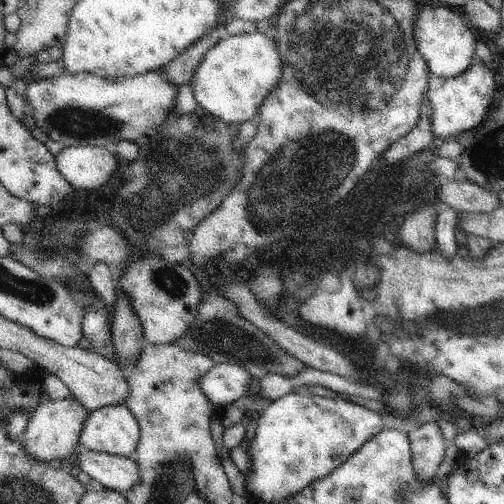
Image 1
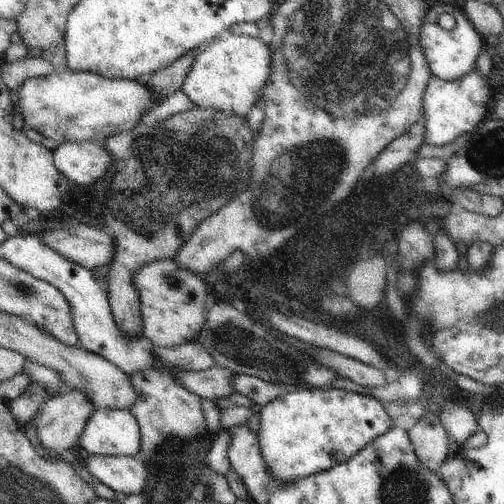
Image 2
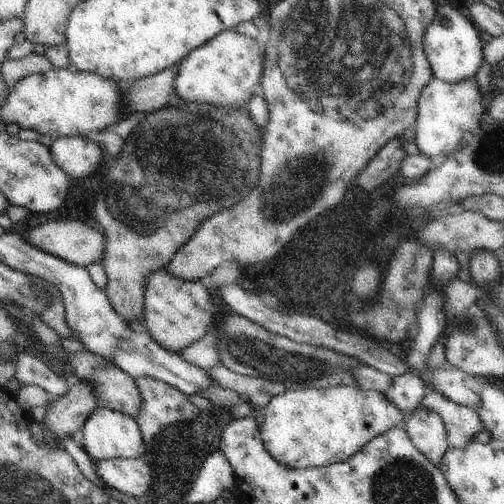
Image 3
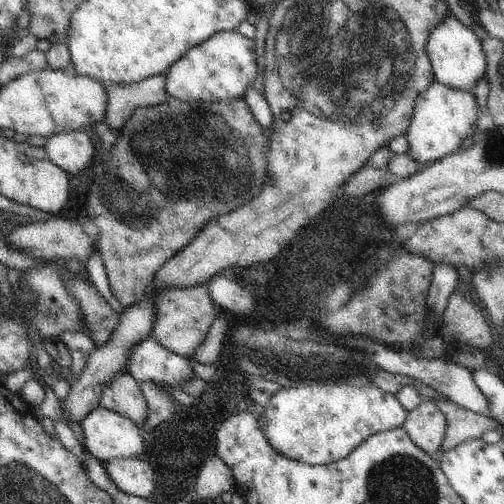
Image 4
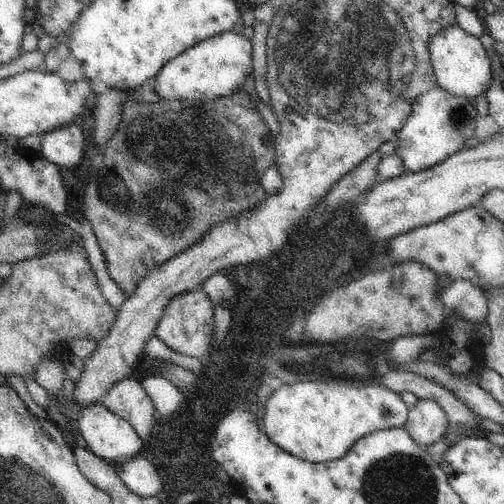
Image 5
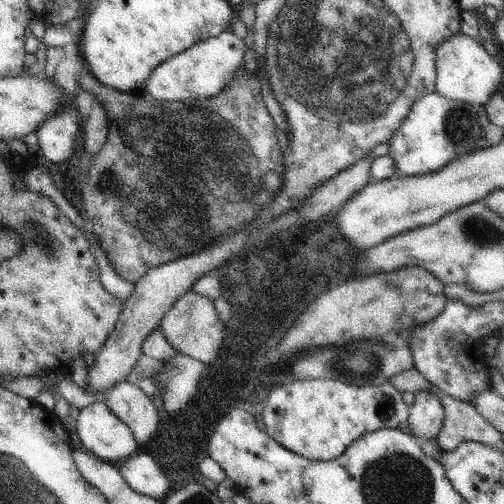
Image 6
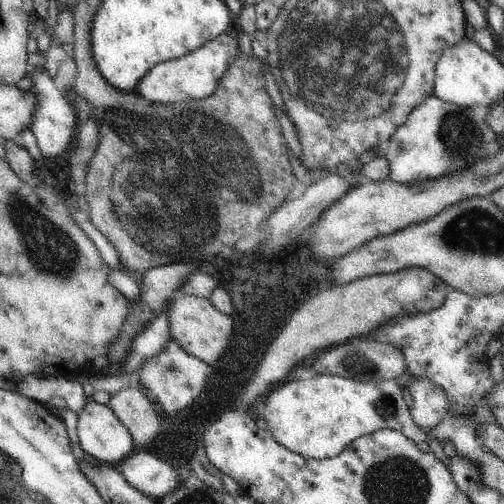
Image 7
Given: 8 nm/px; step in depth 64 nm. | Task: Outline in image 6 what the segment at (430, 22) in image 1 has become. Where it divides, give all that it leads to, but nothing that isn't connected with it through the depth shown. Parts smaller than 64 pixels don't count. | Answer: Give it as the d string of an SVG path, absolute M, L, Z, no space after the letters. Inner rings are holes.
M459 32L453 38L449 38L447 42L443 42L435 54L437 54L435 92L441 94L443 98L453 100L453 102L463 102L463 104L475 102L485 108L489 104L489 100L493 98L493 94L503 90L501 88L501 78L503 78L501 68L493 60L493 56L487 54L487 50L479 44L479 40L473 40Z

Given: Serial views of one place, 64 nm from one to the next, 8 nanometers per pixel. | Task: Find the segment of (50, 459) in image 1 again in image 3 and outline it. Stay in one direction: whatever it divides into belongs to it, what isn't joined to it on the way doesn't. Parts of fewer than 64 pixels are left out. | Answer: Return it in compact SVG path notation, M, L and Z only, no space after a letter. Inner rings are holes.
M85 378L79 380L75 386L71 386L71 390L63 398L53 400L41 428L47 424L47 428L51 428L59 440L63 436L77 436L79 430L83 428L83 422L95 410L97 410L97 396L93 380Z

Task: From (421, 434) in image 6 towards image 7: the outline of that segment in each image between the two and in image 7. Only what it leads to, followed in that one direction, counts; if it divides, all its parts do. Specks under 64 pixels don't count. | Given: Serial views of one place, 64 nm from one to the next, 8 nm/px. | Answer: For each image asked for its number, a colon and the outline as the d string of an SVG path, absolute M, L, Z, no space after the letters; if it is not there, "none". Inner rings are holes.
7: M409 376L403 388L409 390L413 398L413 404L409 406L411 418L423 432L429 432L433 426L437 426L449 412L449 398L445 390L429 378Z

